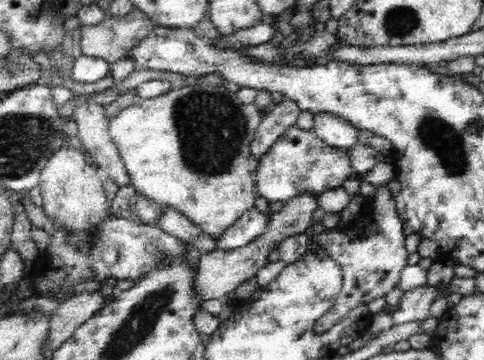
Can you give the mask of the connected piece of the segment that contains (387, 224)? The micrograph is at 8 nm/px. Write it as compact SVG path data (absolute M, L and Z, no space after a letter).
M386 185L377 186L374 196L366 208L343 229L325 230L315 235L315 242L342 267L343 283L332 309L315 324L315 332L327 331L343 315L354 307L367 305L379 296L387 295L398 285L403 268L407 264L404 248L405 231L403 222L396 213L395 197Z

